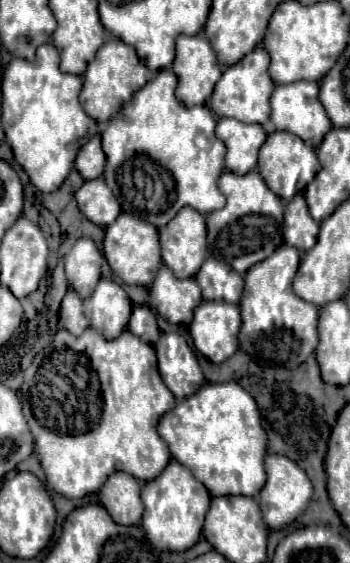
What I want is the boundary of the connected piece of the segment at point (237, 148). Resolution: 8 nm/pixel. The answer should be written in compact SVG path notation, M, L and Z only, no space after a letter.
M220 118L216 136L226 146L225 168L234 174L248 174L256 168L258 150L264 144L266 132L260 124L236 122L236 118Z

